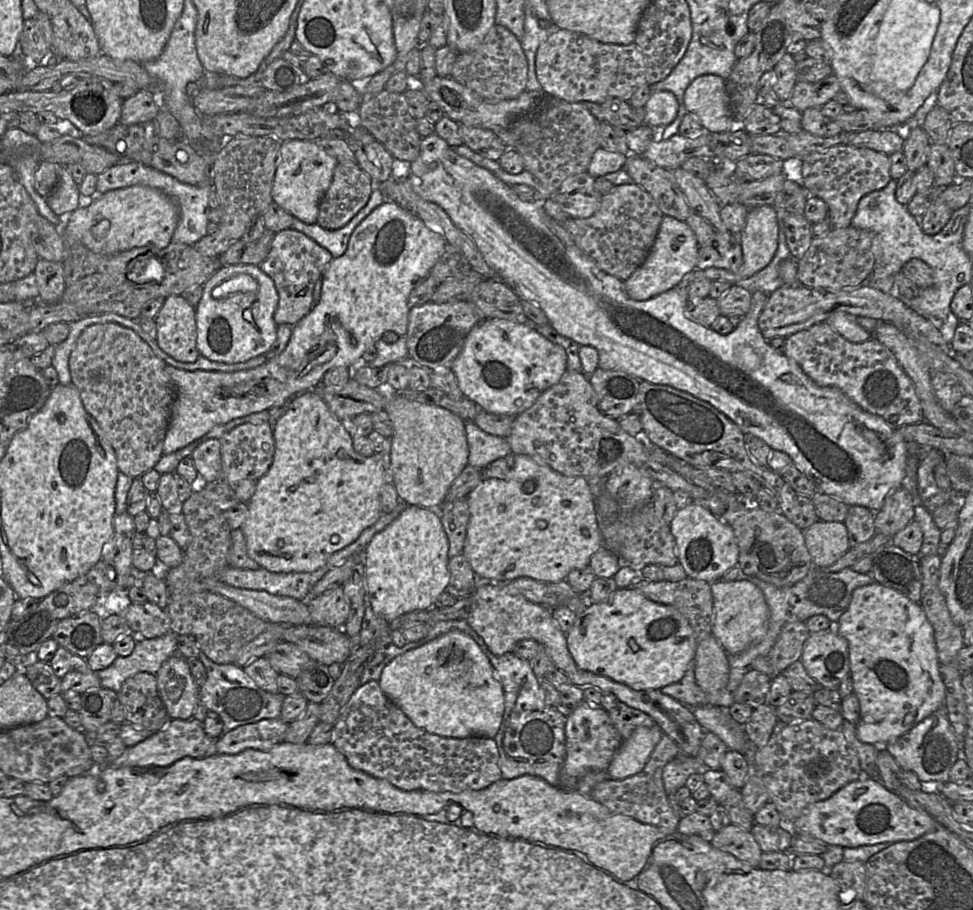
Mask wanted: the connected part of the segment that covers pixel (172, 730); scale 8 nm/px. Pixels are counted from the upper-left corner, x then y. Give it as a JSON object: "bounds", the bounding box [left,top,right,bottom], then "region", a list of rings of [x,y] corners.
{"bounds":[105,718,216,767],"region":[[[194,718],[188,720],[170,719],[163,729],[154,732],[135,746],[127,747],[120,757],[105,765],[113,767],[166,767],[185,757],[203,758],[216,754],[216,740],[206,734],[201,721]]]}

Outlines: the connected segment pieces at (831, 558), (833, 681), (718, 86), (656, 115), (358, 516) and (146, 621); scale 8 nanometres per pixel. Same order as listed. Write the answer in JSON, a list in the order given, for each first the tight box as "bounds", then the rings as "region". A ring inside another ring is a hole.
[{"bounds":[802,519,850,568],"region":[[[818,519],[802,532],[815,568],[830,566],[850,548],[847,528],[843,522]]]},{"bounds":[800,628,850,689],"region":[[[829,628],[810,633],[800,661],[822,688],[837,689],[850,672],[848,641]]]},{"bounds":[684,74,738,132],"region":[[[714,74],[695,78],[687,87],[684,103],[688,113],[694,114],[707,132],[727,132],[738,126],[734,118],[725,79]]]},{"bounds":[644,90,679,126],"region":[[[667,90],[651,92],[645,104],[646,118],[644,123],[652,126],[667,126],[677,116],[679,103],[676,96]]]},{"bounds":[241,390,389,572],"region":[[[309,390],[296,395],[289,403],[287,411],[273,425],[275,453],[269,470],[257,480],[256,490],[248,502],[248,515],[241,526],[249,556],[262,568],[273,572],[313,572],[326,564],[327,559],[335,552],[354,542],[368,527],[375,524],[382,515],[381,493],[385,483],[389,480],[389,471],[384,466],[379,454],[365,457],[353,448],[353,432],[348,422],[339,420],[329,409],[326,402],[315,391]]]},{"bounds":[125,600,172,638],"region":[[[148,600],[144,603],[131,603],[125,619],[130,632],[137,638],[156,638],[172,631],[166,609]]]}]

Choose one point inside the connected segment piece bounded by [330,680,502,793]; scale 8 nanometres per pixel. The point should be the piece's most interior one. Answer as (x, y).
(374, 735)

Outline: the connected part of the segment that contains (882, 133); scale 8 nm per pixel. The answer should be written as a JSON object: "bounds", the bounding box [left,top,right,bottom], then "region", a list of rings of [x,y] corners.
{"bounds":[847,129,904,156],"region":[[[890,129],[850,132],[847,145],[865,147],[887,156],[902,151],[904,139]]]}

